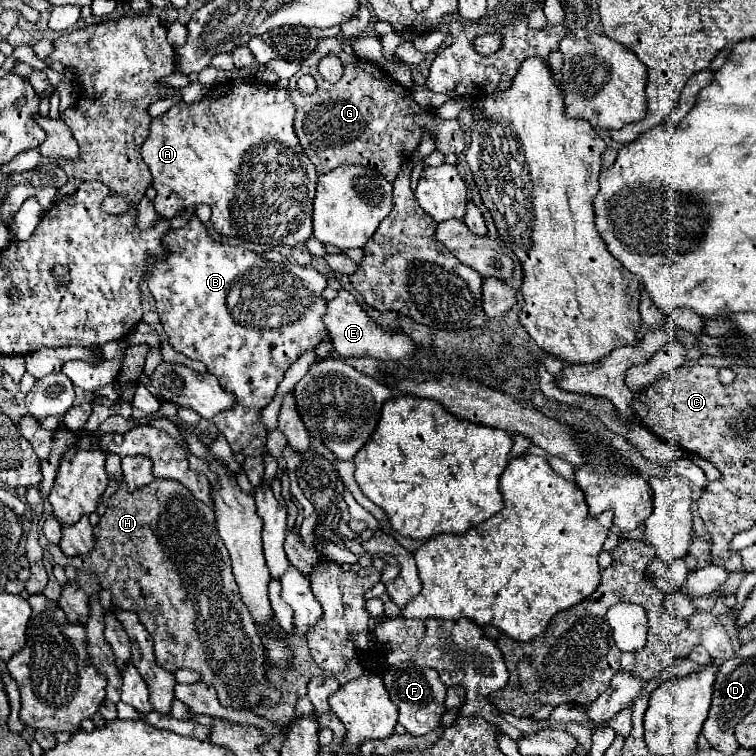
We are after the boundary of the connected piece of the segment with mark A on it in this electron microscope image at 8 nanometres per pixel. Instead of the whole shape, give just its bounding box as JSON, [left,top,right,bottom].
[141,79,317,247]

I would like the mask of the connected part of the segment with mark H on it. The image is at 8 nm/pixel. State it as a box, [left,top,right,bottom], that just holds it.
[49,479,279,709]

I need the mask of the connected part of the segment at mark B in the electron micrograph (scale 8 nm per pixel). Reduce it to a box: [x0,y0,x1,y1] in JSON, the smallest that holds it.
[147,213,327,457]

